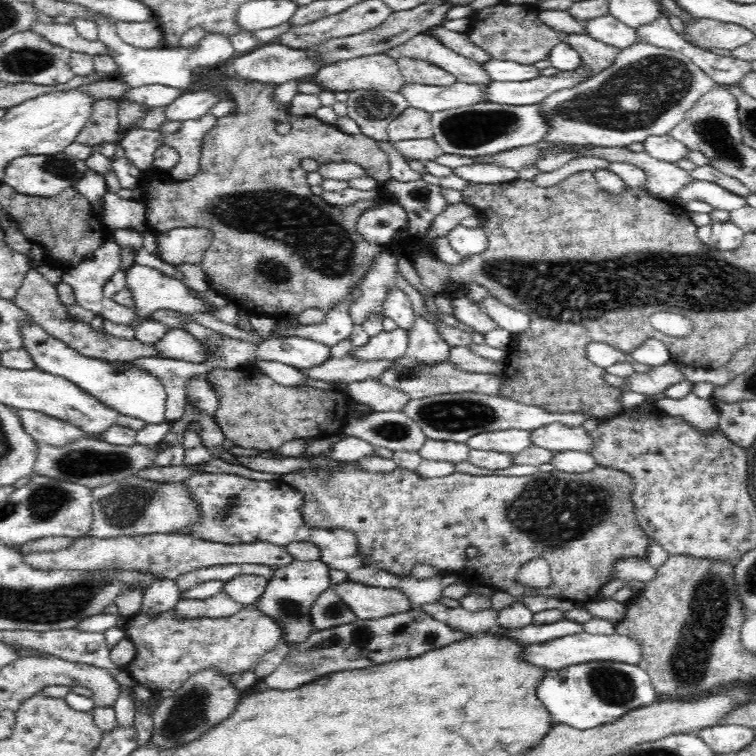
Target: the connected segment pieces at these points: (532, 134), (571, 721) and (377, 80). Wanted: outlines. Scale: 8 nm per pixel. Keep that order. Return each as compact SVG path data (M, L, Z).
M482 101L462 108L434 112L431 116L434 141L445 154L470 158L495 156L514 148L531 146L544 141L548 123L540 113L539 103L526 106L510 106Z
M595 661L562 668L556 672L547 670L546 677L536 688L538 699L550 711L550 718L554 723L564 724L579 730L589 730L604 724L613 724L620 720L630 710L640 706L650 706L660 698L650 680L650 675L636 665L614 661Z
M388 53L364 55L326 64L310 79L323 86L324 90L334 93L364 89L400 93L400 89L407 83L400 72L397 60Z

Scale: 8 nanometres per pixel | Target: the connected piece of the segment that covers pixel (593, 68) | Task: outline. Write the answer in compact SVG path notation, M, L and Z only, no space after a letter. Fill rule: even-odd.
M560 32L560 37L581 56L583 64L589 68L590 77L606 70L620 52L619 48L594 40L588 34L565 34L565 32Z

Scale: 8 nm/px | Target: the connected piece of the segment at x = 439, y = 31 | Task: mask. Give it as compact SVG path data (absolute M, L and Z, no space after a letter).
M432 26L432 28L428 28L428 30L424 30L422 33L436 35L436 37L442 41L442 44L470 60L482 63L494 59L490 53L476 46L476 44L470 40L467 33L454 32L444 26Z

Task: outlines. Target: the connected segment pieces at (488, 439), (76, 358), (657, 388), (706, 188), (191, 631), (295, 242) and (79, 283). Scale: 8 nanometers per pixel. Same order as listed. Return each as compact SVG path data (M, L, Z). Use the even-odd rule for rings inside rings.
M516 429L478 433L470 437L466 443L470 449L516 455L532 446L530 431Z
M30 321L22 330L23 347L30 353L38 369L56 376L62 376L74 382L78 389L113 408L119 415L132 416L148 424L162 424L166 421L167 393L164 385L145 370L123 363L120 367L115 362L100 358L88 358L66 342L48 334L36 321Z
M668 360L668 364L663 366L652 366L646 373L635 371L634 374L626 376L629 386L626 389L620 389L621 392L640 392L647 395L661 394L671 385L682 381L683 374L674 365L673 360Z
M695 180L688 187L680 190L673 197L673 202L682 207L692 199L704 201L711 204L716 210L726 210L728 212L747 205L747 197L738 196L738 194L734 194L718 184L702 180Z
M254 606L218 619L184 621L176 615L176 608L156 617L136 614L129 618L124 632L136 647L136 657L126 665L126 671L137 683L153 692L178 690L192 674L196 675L200 670L214 668L223 676L255 671L262 656L285 638L278 622Z
M224 74L221 76L222 90L228 92L228 96L235 102L236 110L234 114L230 116L224 116L224 118L218 119L216 126L210 130L209 134L203 139L203 148L201 149L202 159L200 162L199 172L188 181L184 183L176 183L170 179L168 173L156 173L156 170L150 169L148 173L142 172L136 181L138 186L142 186L145 189L144 197L140 198L146 207L145 215L146 222L149 229L158 232L168 232L173 228L186 228L196 226L198 228L207 228L213 232L213 239L211 240L209 250L206 250L206 255L201 261L201 269L204 274L209 278L211 288L218 294L226 297L232 301L238 307L240 312L248 313L260 313L266 316L268 320L272 320L273 317L282 316L298 316L300 312L304 312L307 308L321 308L324 311L333 309L343 298L353 291L354 287L357 287L366 273L369 266L374 262L374 258L384 250L384 246L376 245L375 243L364 240L364 237L357 231L358 217L366 212L366 209L379 206L381 203L366 200L349 204L348 206L330 206L322 200L321 196L315 196L311 192L311 187L308 185L307 175L308 172L302 169L300 163L305 158L315 160L317 163L330 164L332 162L352 162L359 164L366 173L370 175L372 179L377 182L386 181L391 177L390 175L390 159L388 155L380 149L380 146L372 138L365 136L364 134L345 134L340 130L337 130L336 126L330 124L323 124L316 117L306 118L293 118L289 114L288 106L282 105L280 101L274 99L274 90L276 85L274 83L265 83L244 79L242 77L228 76ZM274 121L280 121L286 123L289 126L288 134L279 134L276 131L276 125Z
M108 234L102 246L98 248L91 256L87 257L82 263L74 268L64 270L61 281L68 283L74 291L76 305L91 310L100 315L102 313L102 298L104 284L115 272L120 272L121 268L121 250L122 247Z

